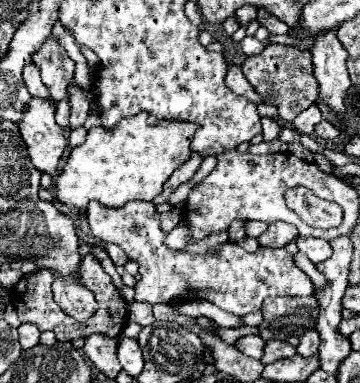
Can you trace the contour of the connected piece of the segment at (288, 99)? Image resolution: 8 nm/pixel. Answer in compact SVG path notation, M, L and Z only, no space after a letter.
M268 45L262 53L246 57L242 65L244 77L262 95L262 101L274 105L278 109L278 117L284 121L292 121L304 107L316 101L316 79L312 75L312 55L308 51L300 51L290 45Z

